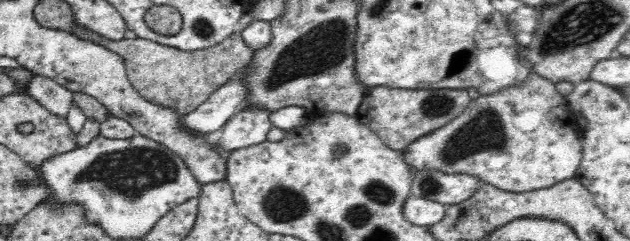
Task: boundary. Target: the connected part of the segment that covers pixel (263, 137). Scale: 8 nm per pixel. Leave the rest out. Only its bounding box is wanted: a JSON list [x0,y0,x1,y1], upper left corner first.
[216,105,274,155]

